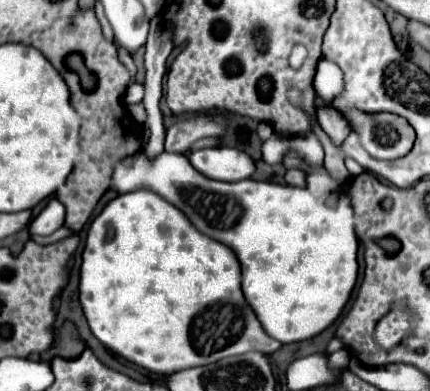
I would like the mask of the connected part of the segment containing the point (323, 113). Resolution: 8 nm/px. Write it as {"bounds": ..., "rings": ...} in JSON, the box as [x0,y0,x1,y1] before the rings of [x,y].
{"bounds":[317,107,351,143],"rings":[[[319,107],[317,109],[317,121],[323,127],[323,131],[335,141],[341,143],[349,135],[351,127],[349,123],[343,119],[343,115],[339,115],[337,109],[333,107]]]}

